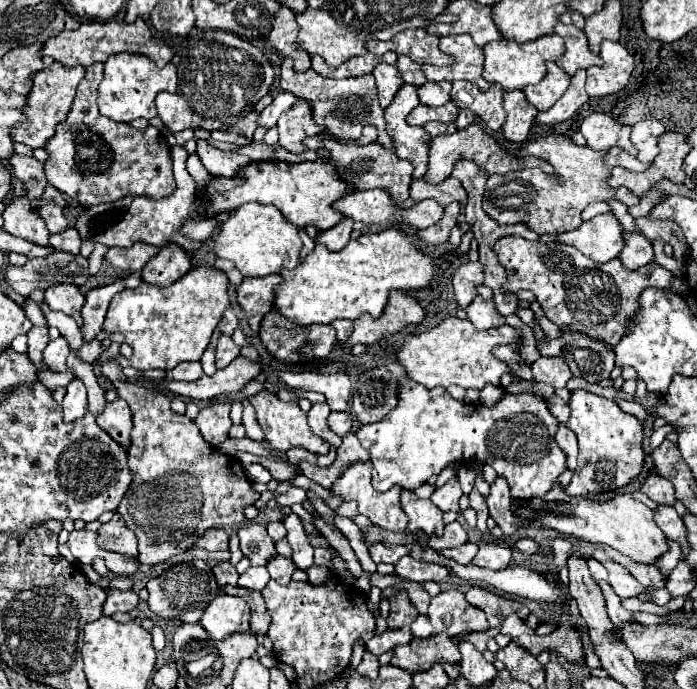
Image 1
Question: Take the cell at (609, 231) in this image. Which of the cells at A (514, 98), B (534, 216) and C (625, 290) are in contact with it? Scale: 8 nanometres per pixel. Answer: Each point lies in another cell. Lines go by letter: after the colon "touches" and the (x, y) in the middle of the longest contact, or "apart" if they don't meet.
A: apart
B: touches (570, 230)
C: touches (584, 253)

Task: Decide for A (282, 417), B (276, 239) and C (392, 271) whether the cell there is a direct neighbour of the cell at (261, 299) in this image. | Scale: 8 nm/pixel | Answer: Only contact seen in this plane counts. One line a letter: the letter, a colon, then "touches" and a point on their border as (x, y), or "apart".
A: apart
B: touches (262, 277)
C: touches (274, 290)

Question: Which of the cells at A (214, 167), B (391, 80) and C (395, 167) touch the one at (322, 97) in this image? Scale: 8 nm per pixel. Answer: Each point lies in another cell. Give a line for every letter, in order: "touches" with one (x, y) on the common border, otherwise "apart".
A: apart
B: touches (376, 91)
C: touches (384, 147)

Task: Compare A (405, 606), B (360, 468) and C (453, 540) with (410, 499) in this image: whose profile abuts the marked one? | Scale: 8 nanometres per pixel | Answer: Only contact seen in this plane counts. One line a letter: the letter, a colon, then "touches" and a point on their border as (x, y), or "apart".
A: apart
B: touches (403, 510)
C: touches (438, 534)

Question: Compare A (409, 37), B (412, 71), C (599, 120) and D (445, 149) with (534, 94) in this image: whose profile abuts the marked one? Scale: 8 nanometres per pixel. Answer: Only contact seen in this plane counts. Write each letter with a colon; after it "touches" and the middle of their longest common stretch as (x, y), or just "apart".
A: apart
B: apart
C: apart
D: apart

